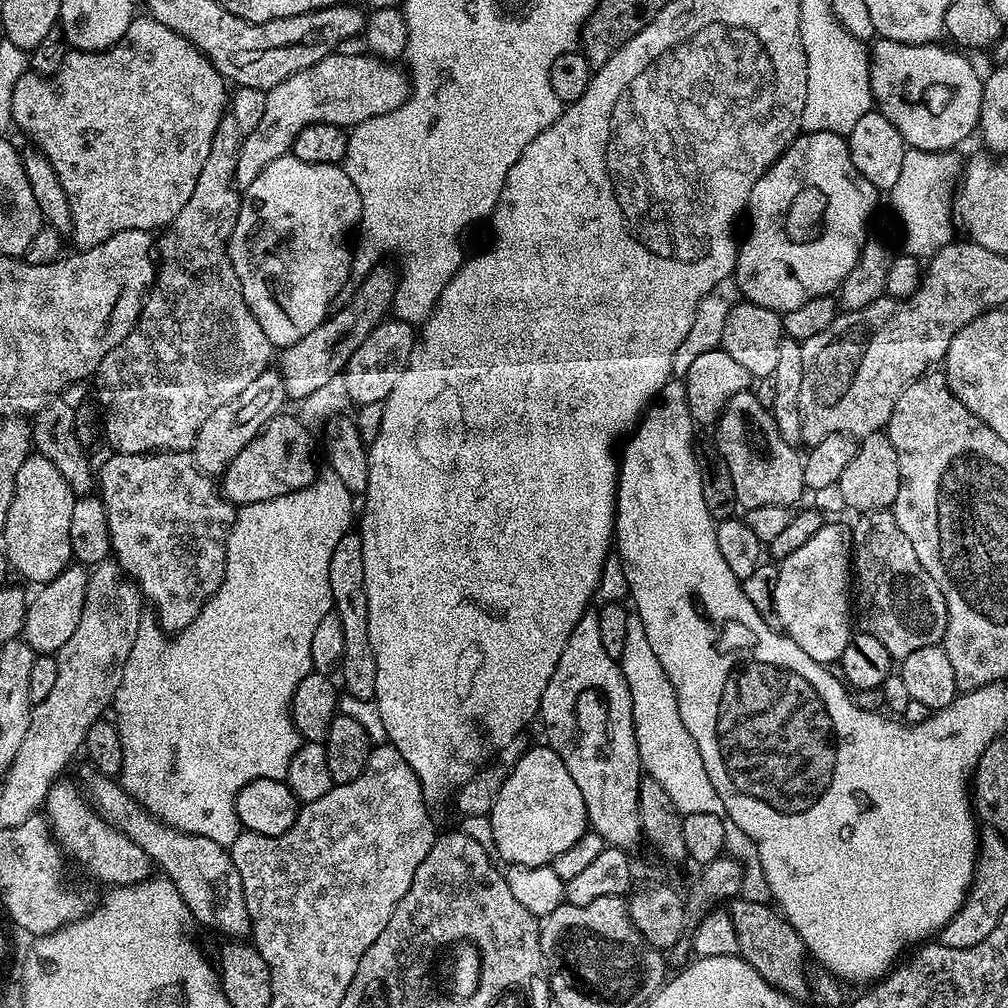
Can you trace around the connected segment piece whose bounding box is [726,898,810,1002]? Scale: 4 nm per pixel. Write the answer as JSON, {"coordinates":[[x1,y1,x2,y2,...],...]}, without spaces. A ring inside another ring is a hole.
{"coordinates":[[736,898,727,905,726,910,734,922,734,930,738,934,738,955,745,960,770,986,774,986,791,1000,807,1001,810,996,810,975,804,965,806,949,802,938,790,926,790,922,771,903,750,902,743,898]]}

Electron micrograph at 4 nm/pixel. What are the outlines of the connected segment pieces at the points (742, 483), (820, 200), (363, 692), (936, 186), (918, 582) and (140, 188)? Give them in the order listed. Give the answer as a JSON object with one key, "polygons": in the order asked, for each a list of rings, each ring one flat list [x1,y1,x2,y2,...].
{"polygons":[[[755,391,734,394,716,421,714,431,715,446,730,470,730,478,734,478,736,502,741,509,747,510,754,506,796,506,800,495,805,495,801,453,796,453,797,449,788,444,782,434,778,434,778,426,771,411,762,407]],[[804,132,797,136,789,148,766,169,762,178,758,178,758,182,754,182,754,190,750,190,746,216,752,221,748,224,748,237,742,240,736,253,736,271,734,273,736,284,740,287,740,296,747,303,766,306,781,314,798,310,811,299,831,297,839,289,841,282,848,277,850,270,854,270,854,262,858,262,858,254,870,238,868,223,871,222,872,215,876,212,876,196,878,197,877,188,870,182,866,182,866,178,862,178,862,174,858,174,858,170,850,158,850,150,845,137,833,132]],[[359,531,347,532,338,541,338,546,334,546,334,554,330,554,330,594,336,617,342,622,342,635,346,637,346,646,342,650,338,669,343,691,359,700,375,700,378,666,374,662,374,650,370,646,368,607,362,566,362,538]],[[917,148,905,149,901,173,888,193,892,208,900,226,901,251,919,260,931,259,932,255,953,243,956,234,952,202,952,183,963,171,963,159,957,151,930,152]],[[891,511,865,512,855,517,856,525,851,525,852,563,854,565,854,612,858,624,863,631,874,634,882,646,891,654,893,661,899,662,906,654,914,654,914,650,922,650,922,646,930,646,943,641,946,634,948,611,946,598,930,578,926,566,918,562,918,554,914,554,914,546,910,546,910,538,902,534,895,516]],[[151,18,133,19,128,27,126,42,115,44,105,52,69,51,65,55,62,66,52,76,40,76,37,72,27,70,14,82,12,119,13,125,21,128,29,136,31,143,50,158,50,166,54,166,54,174,58,174,58,182,62,182,62,190,66,190,66,198,70,198,70,214,72,215,71,235,76,236,77,249,93,248,106,242,114,234,122,230,146,230,152,232,167,229,174,218,190,202,190,194,194,194,194,186,198,186,198,174,202,174,202,166,210,155,210,141,214,138,214,130,218,130,218,122,225,116,230,104,230,88,222,73,202,55,198,49,182,34,162,26,162,22]]]}

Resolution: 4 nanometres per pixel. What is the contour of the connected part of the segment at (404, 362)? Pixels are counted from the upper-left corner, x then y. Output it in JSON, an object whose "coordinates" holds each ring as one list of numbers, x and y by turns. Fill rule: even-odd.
{"coordinates":[[395,318,385,319,379,324,362,346,354,350,350,362,343,370,346,394,353,405,383,404,384,399,394,390,396,375,408,365,408,356,414,347,414,328,411,323]]}

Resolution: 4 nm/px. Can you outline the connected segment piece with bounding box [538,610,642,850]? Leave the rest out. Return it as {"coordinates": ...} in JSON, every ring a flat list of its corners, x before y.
{"coordinates":[[595,611,584,612,574,626,566,642,566,650,562,650,562,658,558,658,558,666,554,666,554,674,550,674,546,690,542,690,538,720,539,723,544,723,547,747,552,748,554,754,558,754,558,758,562,758,566,770,570,770,570,778,574,778,582,794,582,802,586,802,591,831,597,832,604,839,605,845,613,848,632,850,636,843,641,843,638,786,642,779,642,769,638,742,634,734,630,686,626,686,626,678,618,661,610,658,610,654,606,654,606,649,602,647]]}

